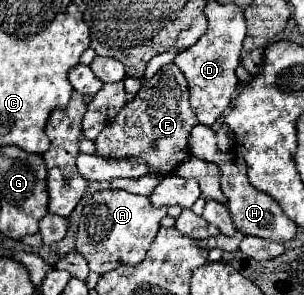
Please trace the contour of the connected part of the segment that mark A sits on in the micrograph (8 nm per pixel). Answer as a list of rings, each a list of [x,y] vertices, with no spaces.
[[[122,189],[98,191],[82,209],[76,251],[86,257],[90,271],[98,275],[104,275],[120,265],[138,265],[146,257],[146,251],[150,249],[164,215],[166,207],[152,207],[148,197],[132,195]]]

